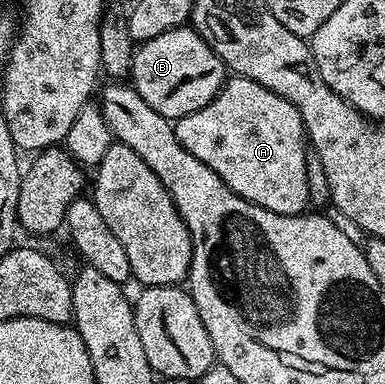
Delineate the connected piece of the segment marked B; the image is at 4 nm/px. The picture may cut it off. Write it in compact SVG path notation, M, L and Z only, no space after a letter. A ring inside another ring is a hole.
M182 25L167 29L157 37L142 42L133 52L131 85L163 117L176 121L203 109L221 92L227 68L222 59L199 37L192 26Z

